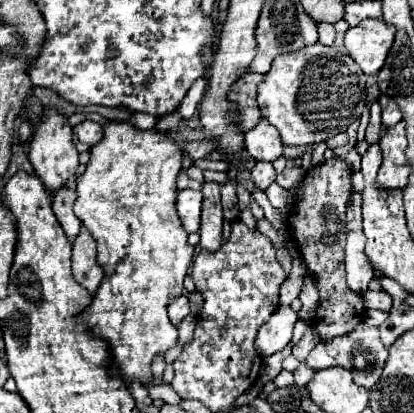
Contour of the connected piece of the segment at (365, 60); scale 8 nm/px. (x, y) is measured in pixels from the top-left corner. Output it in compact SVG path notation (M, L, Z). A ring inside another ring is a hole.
M365 19L345 33L345 49L365 75L375 75L383 67L395 29L383 19Z

